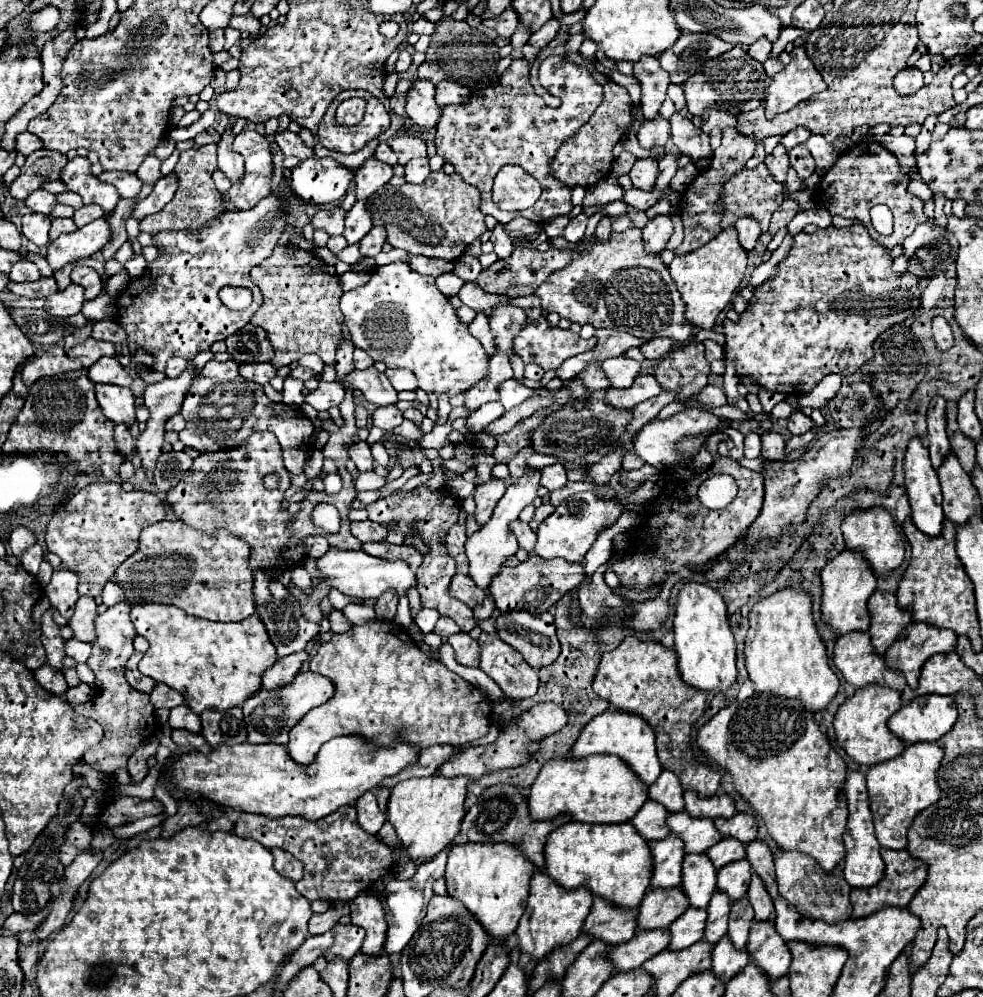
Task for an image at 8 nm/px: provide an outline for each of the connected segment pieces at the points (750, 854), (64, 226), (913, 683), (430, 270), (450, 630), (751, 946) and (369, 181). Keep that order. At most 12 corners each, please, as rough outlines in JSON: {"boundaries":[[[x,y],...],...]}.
{"boundaries":[[[763,841],[747,845],[747,861],[777,899],[773,857]],[[51,217],[49,237],[55,241],[61,233],[75,231],[73,219]],[[911,623],[889,647],[885,665],[911,689],[923,663],[957,647],[949,629]],[[407,255],[407,263],[421,275],[439,277],[453,269],[453,261]],[[439,617],[433,631],[441,637],[459,633],[461,627],[447,617]],[[755,923],[749,959],[767,981],[789,969],[789,951],[771,923]],[[369,157],[355,171],[357,199],[367,199],[393,177],[393,169]]]}

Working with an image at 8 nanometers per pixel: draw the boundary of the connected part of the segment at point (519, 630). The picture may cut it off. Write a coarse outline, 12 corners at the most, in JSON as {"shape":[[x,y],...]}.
{"shape":[[495,611],[497,637],[531,667],[559,657],[549,611]]}

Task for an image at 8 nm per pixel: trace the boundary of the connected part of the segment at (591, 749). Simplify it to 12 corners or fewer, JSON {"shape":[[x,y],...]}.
{"shape":[[609,709],[583,727],[573,759],[617,755],[649,787],[661,773],[655,731]]}

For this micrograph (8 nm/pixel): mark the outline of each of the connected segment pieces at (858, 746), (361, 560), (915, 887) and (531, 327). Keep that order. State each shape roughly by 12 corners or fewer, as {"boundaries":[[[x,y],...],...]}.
{"boundaries":[[[863,687],[839,707],[837,745],[867,767],[901,755],[901,693]],[[329,549],[313,593],[333,587],[359,599],[393,589],[403,597],[417,585],[401,559]],[[881,849],[883,879],[851,889],[853,919],[907,907],[927,865],[905,849]],[[537,295],[511,303],[529,313],[513,339],[525,363],[557,369],[595,345],[571,329],[551,327]]]}

